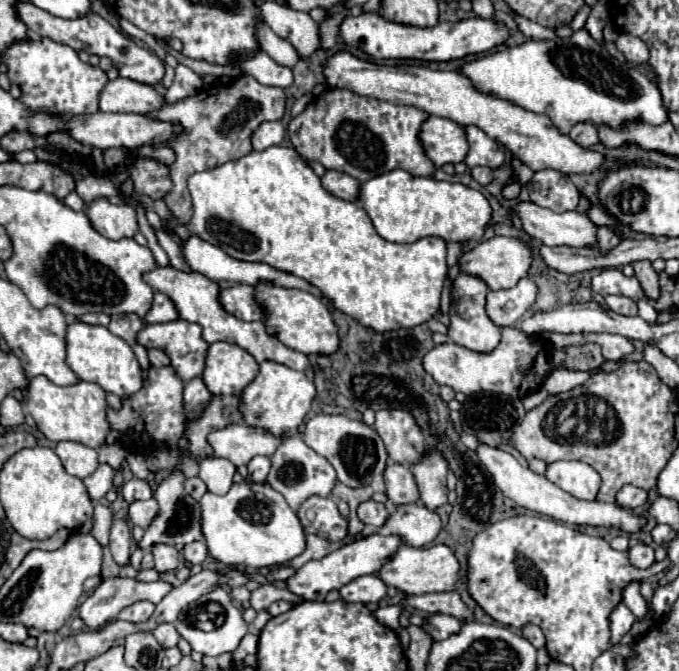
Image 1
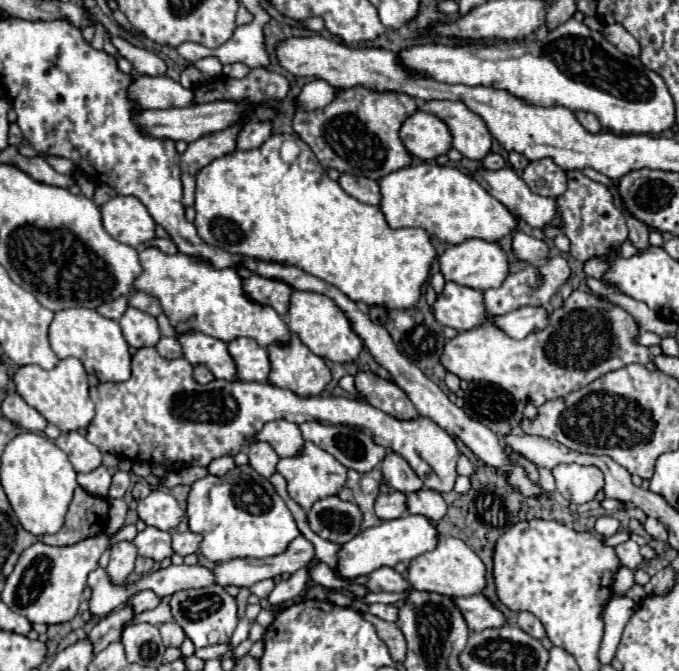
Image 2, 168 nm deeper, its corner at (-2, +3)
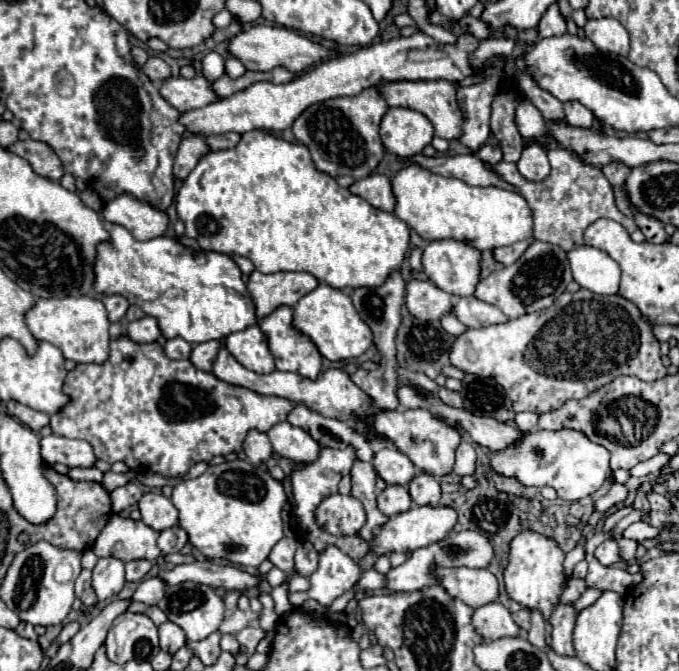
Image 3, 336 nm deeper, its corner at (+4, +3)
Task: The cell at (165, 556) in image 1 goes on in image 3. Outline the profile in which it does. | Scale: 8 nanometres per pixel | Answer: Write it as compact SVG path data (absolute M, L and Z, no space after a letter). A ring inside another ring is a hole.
M112 514L100 536L96 538L92 552L98 558L110 556L122 562L146 558L154 562L160 556L160 548L156 546L158 532L146 526L142 520L124 518L120 514Z

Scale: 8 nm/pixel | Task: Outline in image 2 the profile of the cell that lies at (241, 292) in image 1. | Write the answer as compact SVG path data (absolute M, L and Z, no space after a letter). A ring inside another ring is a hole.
M252 274L250 278L246 278L242 282L242 290L244 294L258 304L268 304L272 306L280 316L284 316L288 312L288 300L292 294L292 288L284 282L278 280L270 280L270 278L262 278L258 274Z

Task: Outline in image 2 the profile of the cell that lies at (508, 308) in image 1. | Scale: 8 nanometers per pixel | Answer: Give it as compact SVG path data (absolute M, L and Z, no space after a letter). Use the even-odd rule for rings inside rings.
M548 258L542 260L538 266L526 266L524 270L510 274L500 288L492 288L484 292L484 306L490 316L504 316L512 310L518 310L522 306L544 306L550 302L554 292L568 280L570 268L564 258Z

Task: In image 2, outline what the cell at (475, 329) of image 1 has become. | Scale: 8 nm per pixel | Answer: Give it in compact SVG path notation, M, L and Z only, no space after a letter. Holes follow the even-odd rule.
M446 282L444 292L434 304L434 318L442 326L462 330L472 330L488 320L484 308L484 292L456 282Z

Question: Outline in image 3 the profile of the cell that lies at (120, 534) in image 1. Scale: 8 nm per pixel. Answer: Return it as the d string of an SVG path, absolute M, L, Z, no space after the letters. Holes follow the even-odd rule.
M100 558L92 572L92 588L98 596L98 602L116 596L124 588L124 562L116 558Z

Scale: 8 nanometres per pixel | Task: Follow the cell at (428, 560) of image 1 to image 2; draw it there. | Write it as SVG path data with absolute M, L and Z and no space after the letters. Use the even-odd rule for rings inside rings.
M446 538L438 540L438 546L430 552L424 552L410 560L408 564L408 580L410 586L418 592L436 592L444 596L472 596L480 594L486 584L486 568L482 560L464 544L460 538Z

